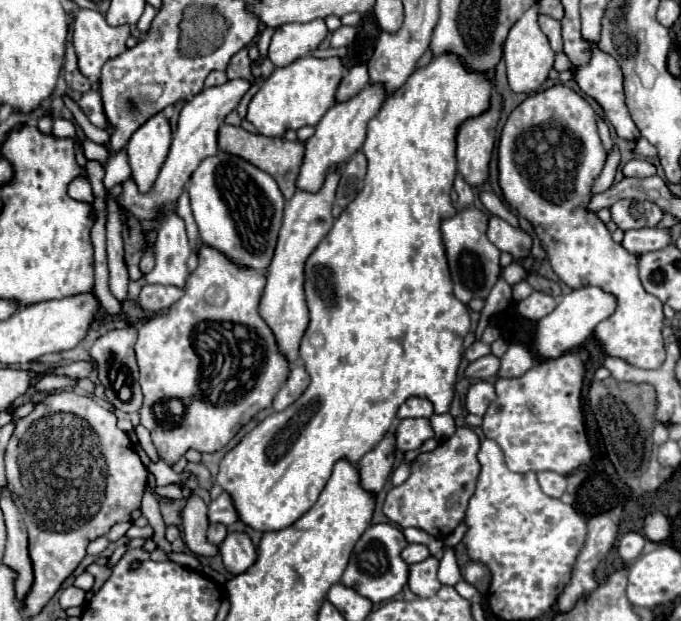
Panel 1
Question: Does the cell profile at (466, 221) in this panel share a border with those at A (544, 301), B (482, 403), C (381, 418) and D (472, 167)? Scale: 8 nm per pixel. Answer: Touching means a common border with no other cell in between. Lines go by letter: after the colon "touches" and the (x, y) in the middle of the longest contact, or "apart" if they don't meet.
A: apart
B: apart
C: touches (447, 261)
D: apart

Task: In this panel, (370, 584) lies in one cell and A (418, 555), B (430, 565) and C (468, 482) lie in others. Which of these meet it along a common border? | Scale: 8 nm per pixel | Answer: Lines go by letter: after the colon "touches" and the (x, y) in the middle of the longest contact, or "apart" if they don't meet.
A: touches (402, 557)
B: touches (408, 577)
C: touches (395, 524)

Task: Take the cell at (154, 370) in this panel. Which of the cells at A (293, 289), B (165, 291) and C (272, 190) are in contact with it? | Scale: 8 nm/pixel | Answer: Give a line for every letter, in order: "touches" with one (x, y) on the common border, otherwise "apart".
A: touches (268, 325)
B: touches (172, 303)
C: touches (230, 257)

